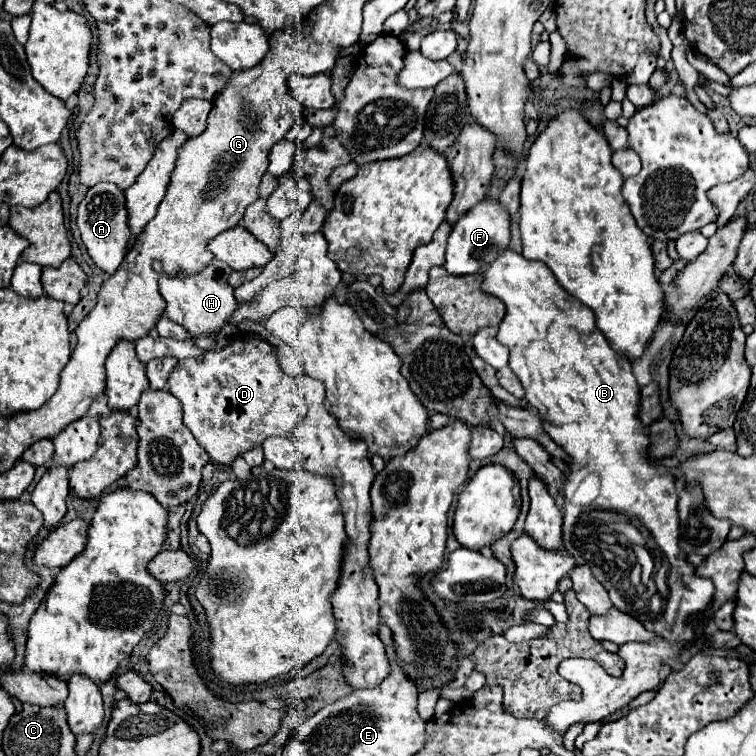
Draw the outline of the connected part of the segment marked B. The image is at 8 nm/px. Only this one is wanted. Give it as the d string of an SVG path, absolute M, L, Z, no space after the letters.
M501 249L497 259L483 269L481 289L483 293L505 303L507 313L499 325L497 339L509 347L509 367L521 379L525 401L541 413L547 433L571 457L563 487L565 549L571 557L575 557L575 565L587 565L587 559L605 559L607 565L609 559L609 595L613 605L639 619L647 631L671 641L695 641L695 631L691 629L687 617L709 607L713 599L713 583L709 579L695 577L693 567L685 561L687 555L677 545L679 517L675 479L669 473L661 475L645 455L649 431L637 419L639 385L631 373L629 359L611 349L595 325L593 311L571 297L557 283L551 269L541 261L531 261L521 253Z

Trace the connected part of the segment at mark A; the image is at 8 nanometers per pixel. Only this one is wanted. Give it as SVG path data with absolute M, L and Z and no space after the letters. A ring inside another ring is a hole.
M101 181L99 185L93 185L85 193L85 199L79 205L77 225L81 229L81 241L87 247L89 257L95 261L97 267L113 275L119 269L121 261L125 259L131 239L131 227L127 221L127 207L125 207L125 191L109 181Z

